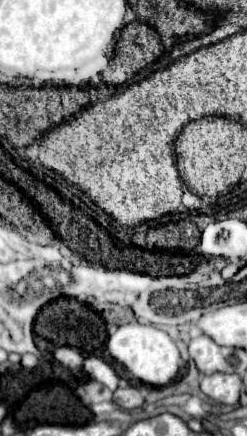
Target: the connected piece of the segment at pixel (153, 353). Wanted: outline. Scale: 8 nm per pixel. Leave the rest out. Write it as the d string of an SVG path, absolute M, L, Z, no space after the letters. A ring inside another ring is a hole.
M139 322L125 324L125 326L117 328L117 332L109 338L107 350L137 380L141 380L145 384L167 386L179 374L179 362L181 362L179 348L177 348L177 344L173 342L173 338L167 332L163 332L163 330L155 328L155 326L147 326L147 324L139 324Z

